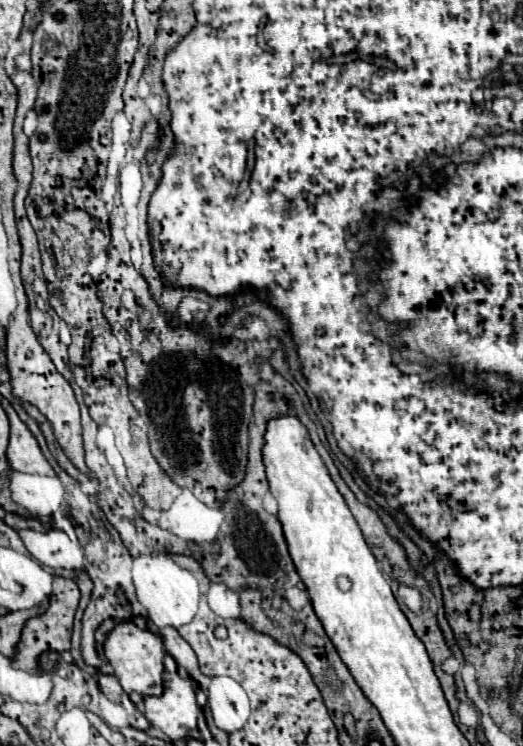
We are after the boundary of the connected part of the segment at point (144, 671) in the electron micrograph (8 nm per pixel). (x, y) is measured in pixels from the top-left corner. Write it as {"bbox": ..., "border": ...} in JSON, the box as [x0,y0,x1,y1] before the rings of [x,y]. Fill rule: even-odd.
{"bbox":[103,622,165,696],"border":[[[121,622],[107,634],[103,650],[105,650],[109,664],[115,670],[115,676],[119,678],[119,682],[127,694],[137,692],[141,696],[147,696],[147,694],[159,696],[163,692],[161,674],[163,674],[165,648],[163,648],[163,640],[157,634],[153,634],[149,630],[141,630],[133,622]]]}

